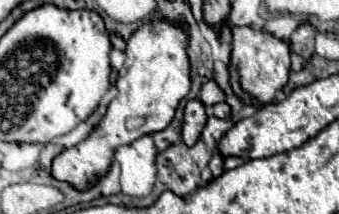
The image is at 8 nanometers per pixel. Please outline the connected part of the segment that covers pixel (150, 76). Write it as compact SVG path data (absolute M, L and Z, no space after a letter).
M152 21L138 27L126 45L126 61L114 83L118 95L110 101L106 115L84 141L64 149L58 157L54 157L54 179L70 183L76 191L86 191L110 171L118 147L130 145L142 135L162 131L170 125L178 103L188 95L190 89L186 37L186 27L174 27L166 21Z

